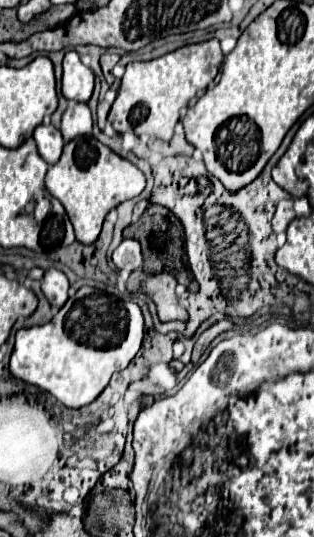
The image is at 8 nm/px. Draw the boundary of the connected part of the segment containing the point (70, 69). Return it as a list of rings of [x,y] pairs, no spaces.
[[[75,50],[67,52],[63,58],[63,80],[61,80],[63,96],[67,100],[87,102],[93,94],[93,86],[95,86],[93,70],[81,62]]]

